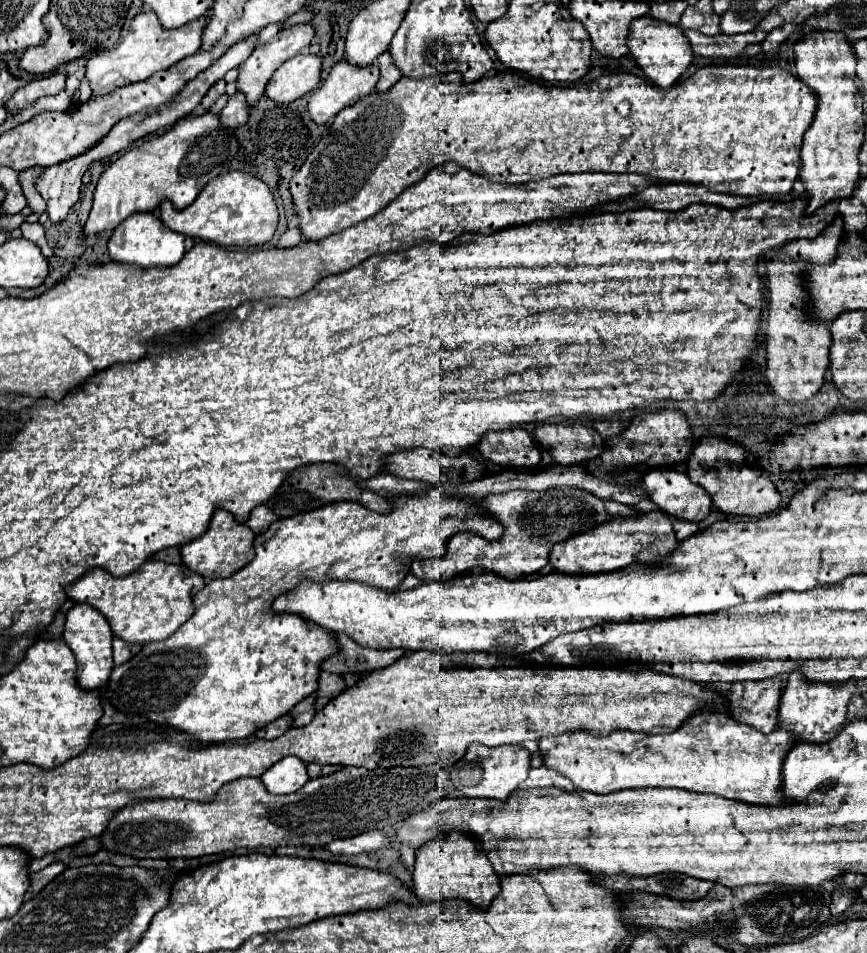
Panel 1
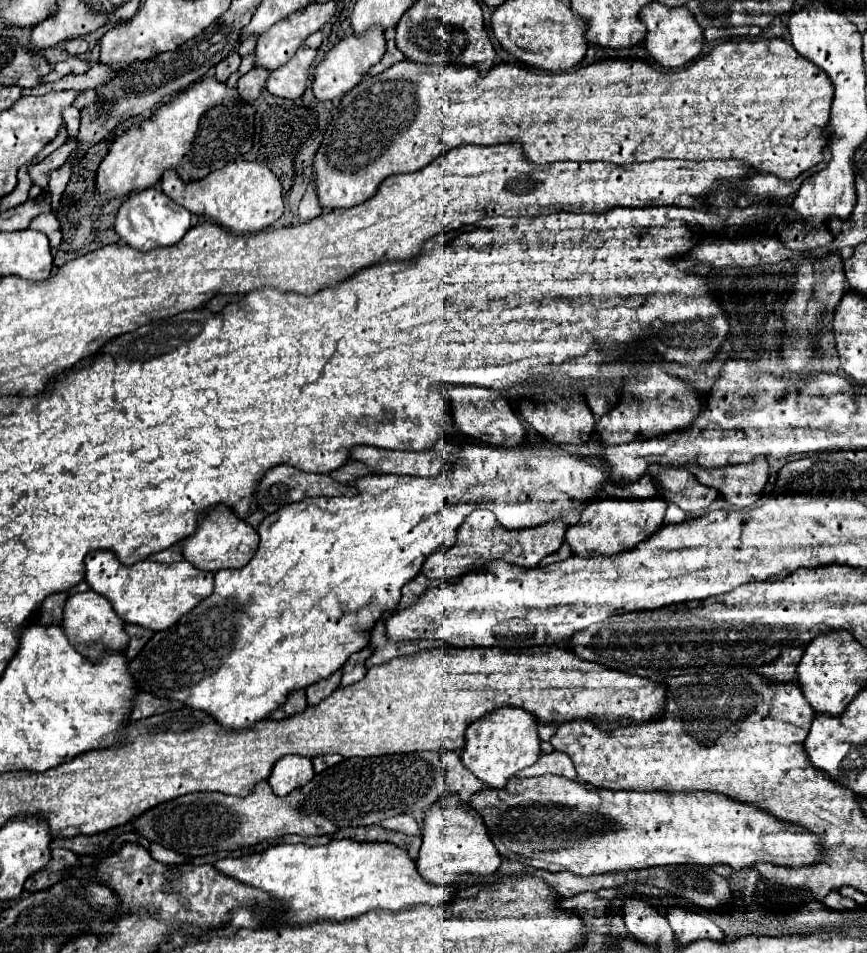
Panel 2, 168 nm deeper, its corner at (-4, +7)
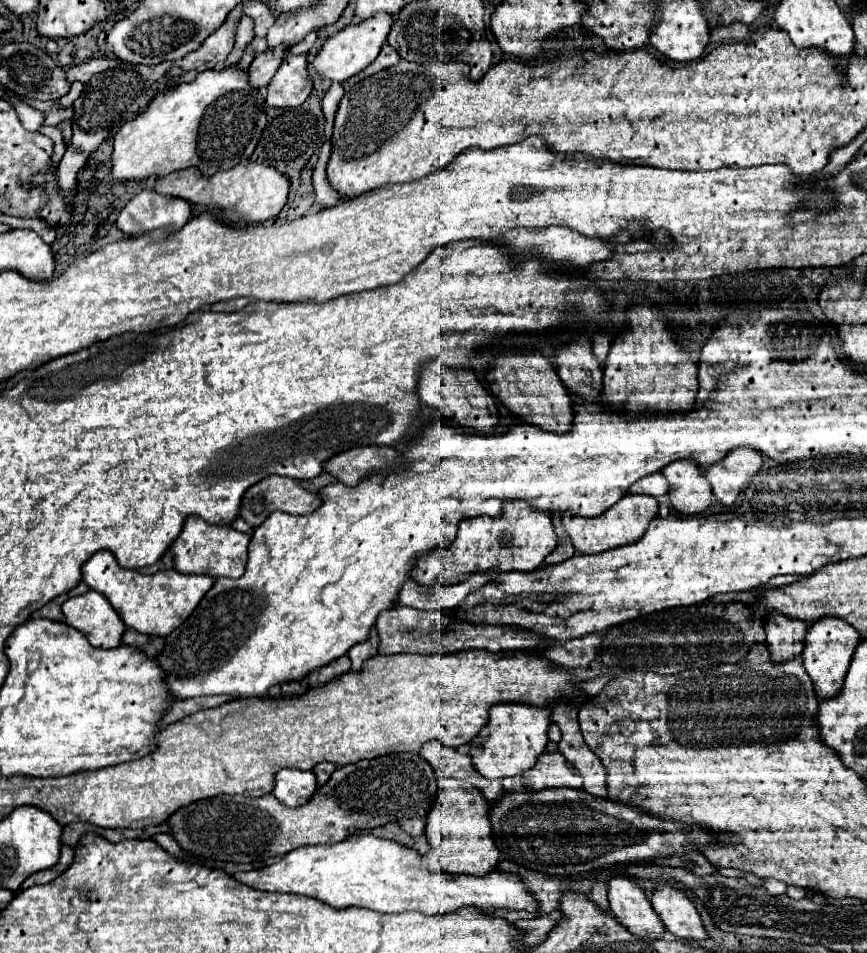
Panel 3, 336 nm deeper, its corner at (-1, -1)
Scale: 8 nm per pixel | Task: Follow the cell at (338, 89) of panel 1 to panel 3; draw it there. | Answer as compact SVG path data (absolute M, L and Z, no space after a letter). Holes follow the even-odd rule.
M377 13L377 17L369 17L369 21L359 21L359 23L351 23L345 29L341 29L339 33L335 33L333 37L329 37L321 51L317 53L313 67L315 71L319 71L325 79L343 83L349 77L357 75L361 69L365 69L371 61L375 61L375 57L381 51L381 45L387 41L387 35L391 31L393 25L393 15L389 13Z

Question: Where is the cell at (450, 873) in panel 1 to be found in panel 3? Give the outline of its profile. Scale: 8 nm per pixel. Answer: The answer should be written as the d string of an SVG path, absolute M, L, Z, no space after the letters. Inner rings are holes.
M477 787L441 789L435 807L427 817L425 835L429 837L431 851L425 855L425 867L459 875L483 875L495 869L499 863L499 849L495 845L489 811L491 805Z

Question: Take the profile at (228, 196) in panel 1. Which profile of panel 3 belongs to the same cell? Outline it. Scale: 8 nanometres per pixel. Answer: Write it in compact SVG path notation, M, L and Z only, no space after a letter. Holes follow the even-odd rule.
M245 163L235 165L229 171L217 171L211 177L203 177L199 169L183 169L169 173L165 177L159 177L155 181L155 191L171 197L183 197L191 203L207 205L235 225L247 225L247 223L263 223L267 219L273 219L279 215L283 205L287 203L289 195L289 179L279 173L275 167L261 165L261 163Z

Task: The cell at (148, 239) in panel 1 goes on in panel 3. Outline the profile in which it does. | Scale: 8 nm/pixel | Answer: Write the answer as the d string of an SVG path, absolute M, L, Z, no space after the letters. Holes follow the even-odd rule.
M141 191L119 213L117 227L127 235L143 235L157 227L181 229L191 219L191 203L157 191Z

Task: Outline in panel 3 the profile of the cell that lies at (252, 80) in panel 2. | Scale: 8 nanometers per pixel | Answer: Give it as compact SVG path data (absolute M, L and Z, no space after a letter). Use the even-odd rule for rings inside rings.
M267 49L265 53L257 55L249 67L249 81L253 87L265 87L275 75L275 69L281 65L287 49Z

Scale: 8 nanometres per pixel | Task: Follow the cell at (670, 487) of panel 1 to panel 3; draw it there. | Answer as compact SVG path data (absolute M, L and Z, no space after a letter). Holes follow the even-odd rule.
M679 459L661 471L669 481L669 499L677 511L697 513L711 503L709 481L693 459Z

